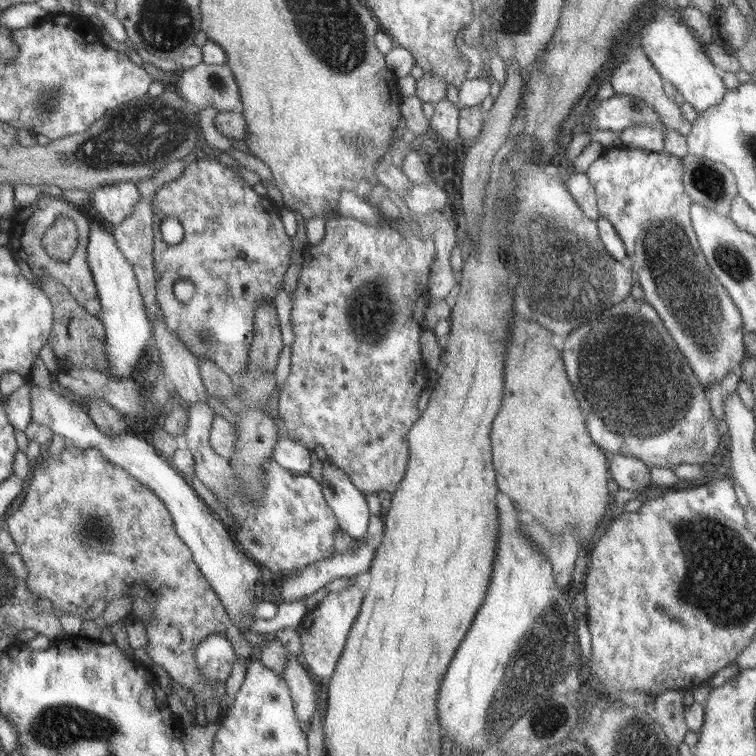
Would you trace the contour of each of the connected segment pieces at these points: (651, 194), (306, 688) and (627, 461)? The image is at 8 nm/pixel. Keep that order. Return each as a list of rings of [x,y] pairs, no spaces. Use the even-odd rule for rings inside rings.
[[[624,146],[604,148],[585,173],[594,187],[601,218],[614,224],[626,244],[632,270],[639,274],[644,300],[658,311],[664,327],[678,343],[699,381],[705,388],[712,388],[730,371],[739,374],[740,363],[748,356],[743,343],[742,315],[714,271],[706,264],[706,256],[700,252],[699,241],[692,228],[694,224],[691,223],[693,203],[683,184],[683,158],[667,150],[656,152]]]
[[[289,654],[282,676],[286,680],[287,686],[290,687],[291,695],[295,700],[295,711],[304,730],[310,729],[314,711],[316,711],[317,698],[314,683],[308,674],[308,669],[302,663],[301,658]]]
[[[610,454],[611,473],[619,488],[642,491],[653,483],[649,467],[633,456]]]

